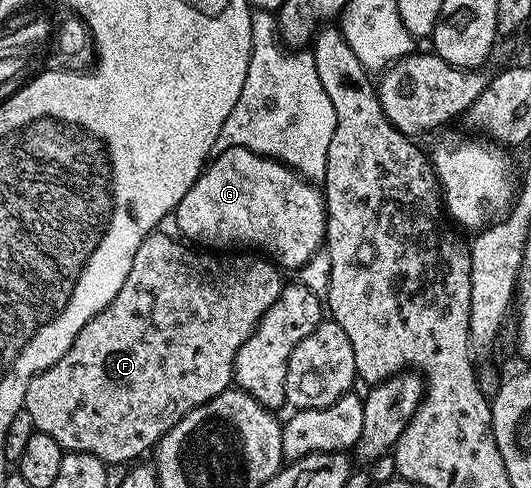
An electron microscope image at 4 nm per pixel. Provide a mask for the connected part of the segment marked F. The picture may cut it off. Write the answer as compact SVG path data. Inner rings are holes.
M163 232L148 234L146 240L142 240L142 244L138 244L138 252L134 252L134 264L130 264L130 276L126 276L126 284L122 284L118 296L114 296L114 300L110 300L110 304L105 310L95 314L84 325L82 332L78 332L74 344L53 366L41 370L30 380L30 384L26 388L23 410L30 412L30 420L34 420L36 430L46 436L54 436L54 440L58 440L58 444L64 451L93 454L106 464L113 464L112 462L135 463L139 459L136 457L146 453L147 450L149 453L160 441L161 436L170 428L174 428L174 424L178 424L178 420L182 420L191 410L206 404L211 398L218 396L233 385L236 357L242 344L246 344L248 337L256 330L260 317L270 308L270 304L274 304L274 300L278 300L282 289L281 271L267 257L257 256L252 252L197 252L195 249L192 251L187 248L192 249L185 245L179 237L171 234Z

